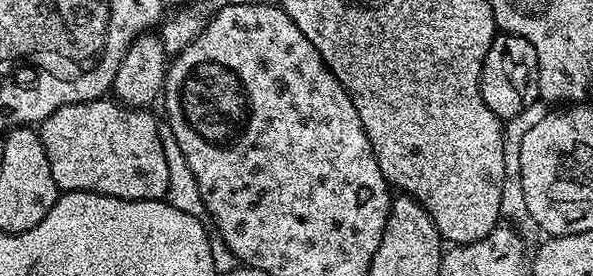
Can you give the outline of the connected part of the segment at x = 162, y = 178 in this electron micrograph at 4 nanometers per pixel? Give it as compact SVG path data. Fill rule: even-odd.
M112 97L103 99L92 99L89 103L71 103L60 107L50 117L46 117L43 123L39 124L40 140L46 149L46 157L50 161L50 173L54 177L57 188L61 192L66 191L93 191L95 195L109 195L115 199L158 199L163 200L168 194L168 182L170 181L170 169L166 169L166 153L162 151L161 128L156 128L156 119L153 112L148 109L137 109L125 107L123 103Z

